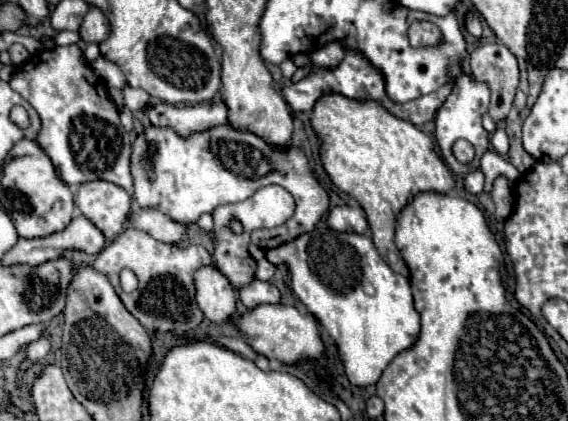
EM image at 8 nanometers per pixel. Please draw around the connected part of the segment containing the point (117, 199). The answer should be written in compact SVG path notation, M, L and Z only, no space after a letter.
M89 181L79 185L75 197L77 209L113 241L125 227L131 213L131 195L115 183Z

